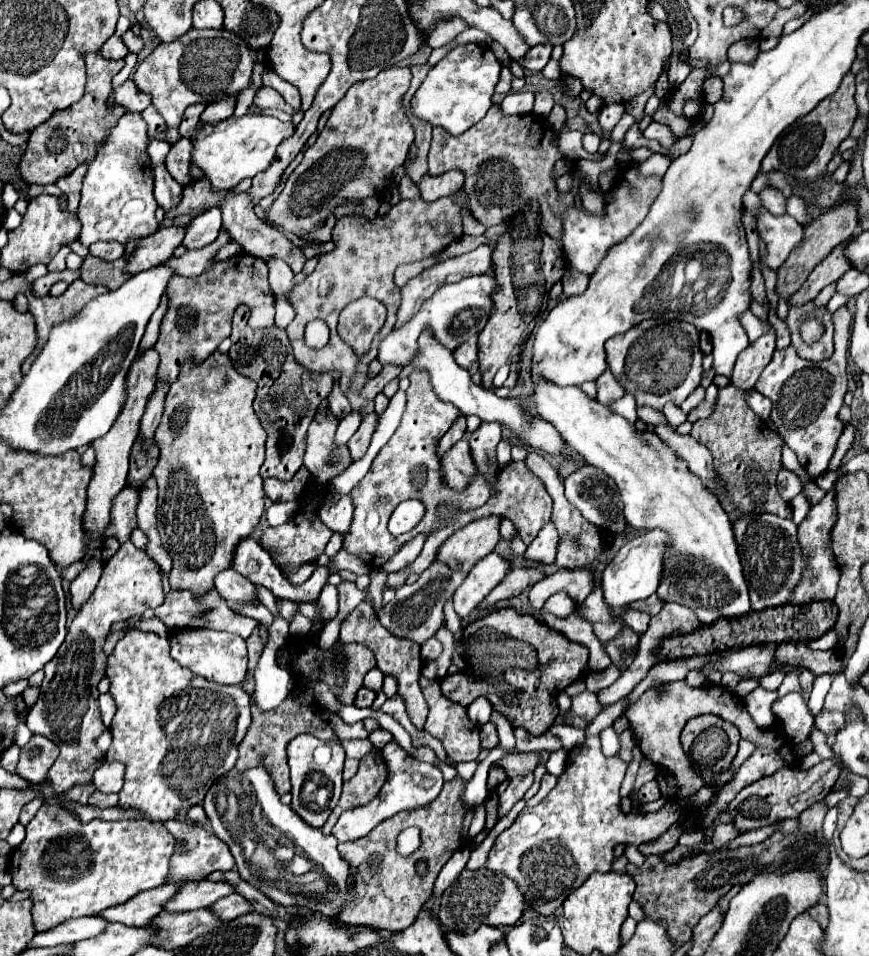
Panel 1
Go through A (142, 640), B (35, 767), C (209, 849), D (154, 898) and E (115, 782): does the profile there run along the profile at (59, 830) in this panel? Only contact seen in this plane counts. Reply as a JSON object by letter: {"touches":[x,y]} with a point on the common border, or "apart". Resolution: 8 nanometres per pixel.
{"A":{"touches":[152,821]},"B":"apart","C":{"touches":[172,851]},"D":{"touches":[129,898]},"E":"apart"}

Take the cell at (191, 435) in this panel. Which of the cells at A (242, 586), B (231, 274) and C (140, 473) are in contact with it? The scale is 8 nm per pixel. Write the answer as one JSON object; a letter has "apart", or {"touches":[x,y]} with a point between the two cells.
{"A":{"touches":[217,574]},"B":{"touches":[193,361]},"C":{"touches":[159,454]}}

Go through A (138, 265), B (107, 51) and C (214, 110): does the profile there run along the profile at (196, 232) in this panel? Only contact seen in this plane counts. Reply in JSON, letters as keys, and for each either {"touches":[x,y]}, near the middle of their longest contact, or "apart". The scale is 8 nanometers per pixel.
{"A":{"touches":[183,236]},"B":"apart","C":"apart"}

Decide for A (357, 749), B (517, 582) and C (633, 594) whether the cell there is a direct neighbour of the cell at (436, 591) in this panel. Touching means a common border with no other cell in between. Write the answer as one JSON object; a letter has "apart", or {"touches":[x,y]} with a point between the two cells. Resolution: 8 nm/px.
{"A":"apart","B":"apart","C":"apart"}

